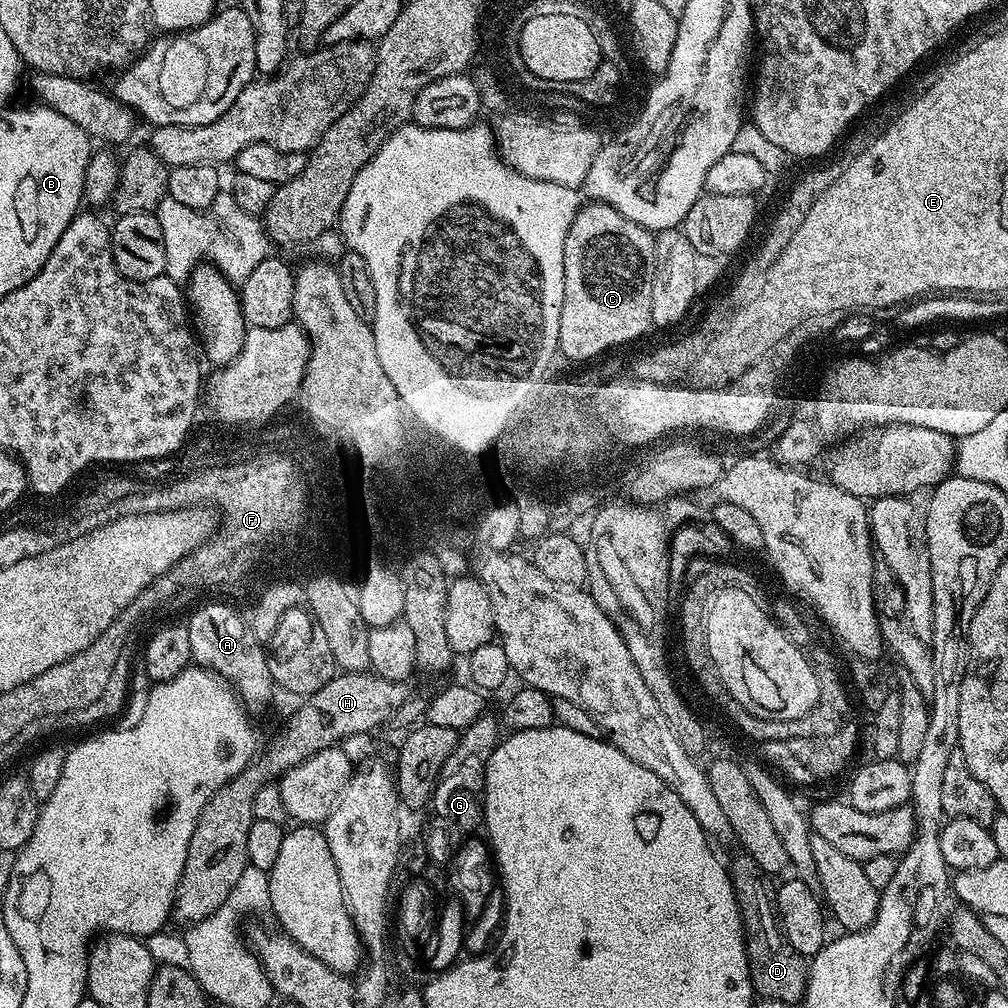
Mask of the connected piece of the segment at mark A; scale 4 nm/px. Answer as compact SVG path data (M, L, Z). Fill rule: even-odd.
M204 602L195 610L197 612L186 620L193 661L227 680L249 713L262 711L271 702L274 693L270 656L262 640L254 636L247 619L239 616L228 602Z

